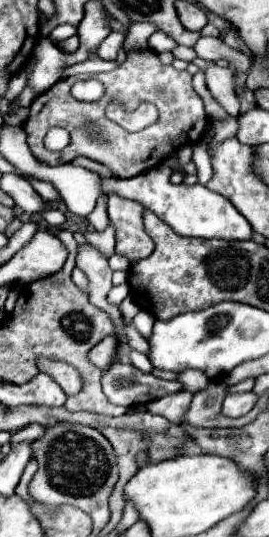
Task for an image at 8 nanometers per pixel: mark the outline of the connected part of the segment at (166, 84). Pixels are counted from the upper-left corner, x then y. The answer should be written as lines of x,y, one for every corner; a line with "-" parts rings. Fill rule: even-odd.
135,51
135,53
127,53
127,59
117,69
113,69
109,73
75,75
75,77
59,79
49,91
45,91
43,95
39,95
33,101
31,115
23,129
27,133
29,149
33,151
33,155
39,161
43,161
47,165
59,165
59,163
69,163
75,157
83,155
83,157
89,157
93,161
107,165
115,173
115,177
121,179
121,177
135,177
147,169
159,165
163,161
163,157
169,155
163,151
171,151
165,147
191,143
191,141
195,141
193,135
197,133
195,137
199,139
207,131
207,127
209,127
209,123
207,123
207,115
203,111
203,101
191,87
191,75
187,71
177,71
171,65
163,65
159,61
157,53
153,53
153,51
-
89,77
93,77
105,85
105,95
99,101
81,103
71,97
69,89
75,81
89,79
-
143,101
149,101
159,109
159,119
157,119
157,123
153,123
153,127
147,127
139,133
129,133
105,117
105,107
109,103
119,103
119,105
123,105
125,111
133,111
-
199,123
203,123
203,131
195,129
195,125
199,125
-
49,127
63,127
65,131
69,131
71,141
65,149
61,149
61,151
45,149
43,139
45,139

